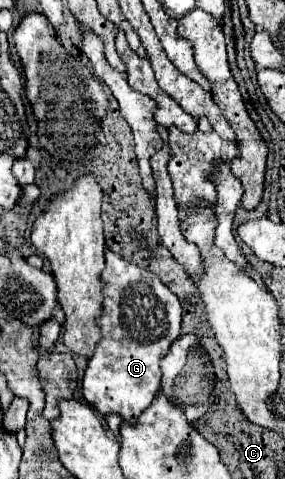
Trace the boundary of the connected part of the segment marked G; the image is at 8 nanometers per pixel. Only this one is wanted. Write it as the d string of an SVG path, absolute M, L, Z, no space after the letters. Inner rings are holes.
M106 252L106 268L102 272L102 316L98 318L102 328L102 340L98 342L92 358L88 358L86 374L82 380L84 400L96 408L102 416L120 414L124 422L136 424L136 418L152 404L160 390L162 370L160 360L168 354L172 342L180 338L182 326L182 306L180 300L168 290L168 286L156 278L156 274L128 264L120 256Z

